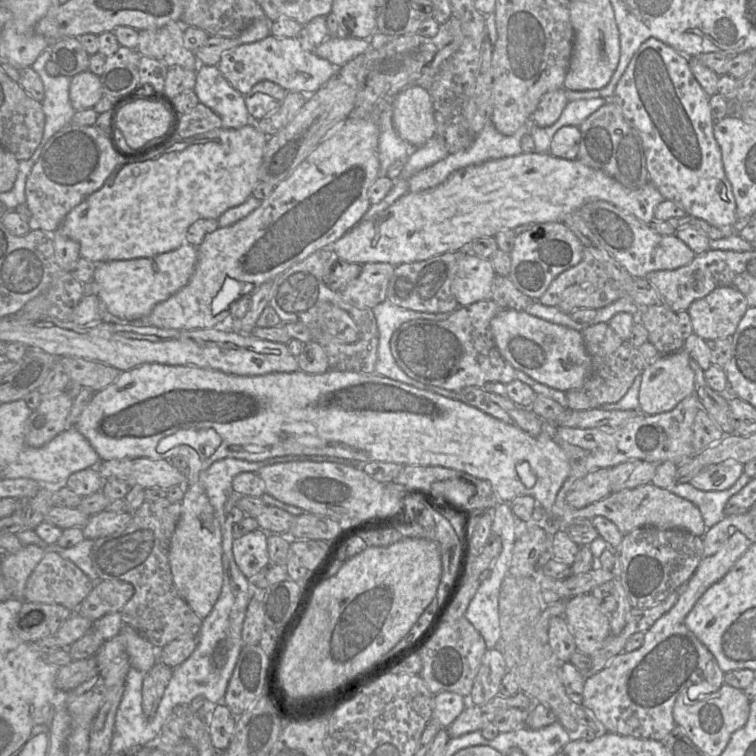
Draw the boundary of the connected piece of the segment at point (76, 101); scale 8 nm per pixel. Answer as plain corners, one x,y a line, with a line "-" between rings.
87,70
71,77
69,97
75,111
92,108
102,96
100,76

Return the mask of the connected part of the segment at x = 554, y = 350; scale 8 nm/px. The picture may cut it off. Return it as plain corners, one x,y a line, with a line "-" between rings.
502,309
491,320
490,327
502,357
542,384
566,393
581,387
591,372
591,358
579,330
510,309

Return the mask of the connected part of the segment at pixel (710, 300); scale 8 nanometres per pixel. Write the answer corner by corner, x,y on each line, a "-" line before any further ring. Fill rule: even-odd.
719,287
694,301
687,312
693,333
705,341
731,338
749,308
745,296
737,289

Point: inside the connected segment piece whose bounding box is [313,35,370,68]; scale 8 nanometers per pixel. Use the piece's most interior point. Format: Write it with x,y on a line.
339,51

